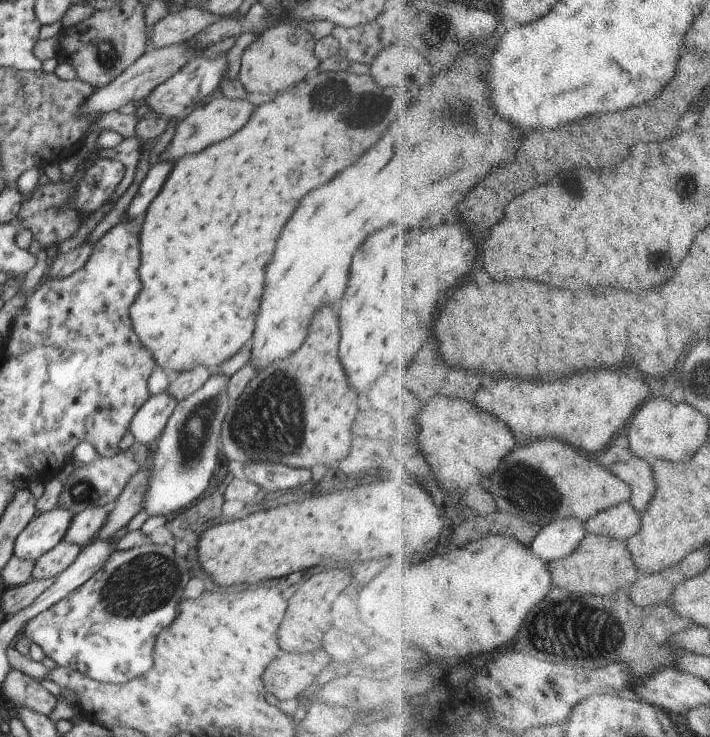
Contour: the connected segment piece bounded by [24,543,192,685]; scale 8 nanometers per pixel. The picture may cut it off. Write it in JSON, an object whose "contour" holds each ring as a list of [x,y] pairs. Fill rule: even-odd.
{"contour":[[[151,543],[114,551],[98,573],[69,592],[68,596],[32,617],[26,624],[24,636],[38,644],[45,656],[52,658],[57,666],[81,672],[103,683],[126,684],[152,668],[156,636],[176,618],[176,608],[180,600],[184,600],[184,589],[191,577],[188,560],[178,554],[173,543]]]}

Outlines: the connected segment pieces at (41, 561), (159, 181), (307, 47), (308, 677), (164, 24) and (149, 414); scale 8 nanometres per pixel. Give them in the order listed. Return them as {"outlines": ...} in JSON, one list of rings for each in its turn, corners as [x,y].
{"outlines":[[[[62,540],[44,556],[38,558],[31,574],[32,580],[57,577],[71,566],[82,551],[83,547]]],[[[159,161],[149,166],[146,177],[142,180],[136,196],[126,211],[126,219],[142,221],[147,208],[166,182],[170,171],[174,168],[172,161]]],[[[282,23],[270,27],[245,48],[238,75],[243,88],[247,92],[272,96],[309,78],[317,72],[320,64],[314,52],[315,41],[312,33],[300,27],[300,24]]],[[[324,650],[276,657],[263,674],[265,690],[280,701],[297,699],[306,688],[314,687],[316,676],[328,664],[332,662]]],[[[180,5],[174,7],[174,10],[148,31],[148,44],[150,44],[150,48],[162,48],[190,41],[224,17],[233,17],[233,14],[218,16],[204,6],[186,7],[186,5]]],[[[169,388],[151,395],[130,421],[129,430],[135,438],[135,442],[143,444],[149,449],[160,438],[178,402],[177,398],[168,390]]]]}

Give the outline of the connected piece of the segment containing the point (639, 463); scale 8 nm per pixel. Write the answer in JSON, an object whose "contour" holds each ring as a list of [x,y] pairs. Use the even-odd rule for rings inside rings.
{"contour":[[[634,457],[631,460],[617,462],[612,471],[632,485],[633,497],[630,501],[644,514],[658,494],[655,467],[652,467],[648,459]]]}

